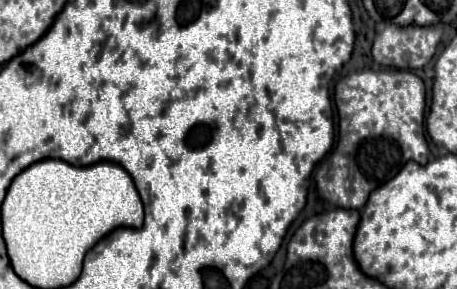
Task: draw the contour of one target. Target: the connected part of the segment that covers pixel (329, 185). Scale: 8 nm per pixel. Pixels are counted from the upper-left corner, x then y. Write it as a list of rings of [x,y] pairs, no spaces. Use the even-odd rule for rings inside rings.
[[[392,68],[356,71],[334,86],[334,102],[340,118],[340,150],[330,152],[318,164],[316,186],[338,208],[358,210],[366,204],[368,194],[394,178],[408,160],[428,162],[424,136],[426,90],[416,74]]]

